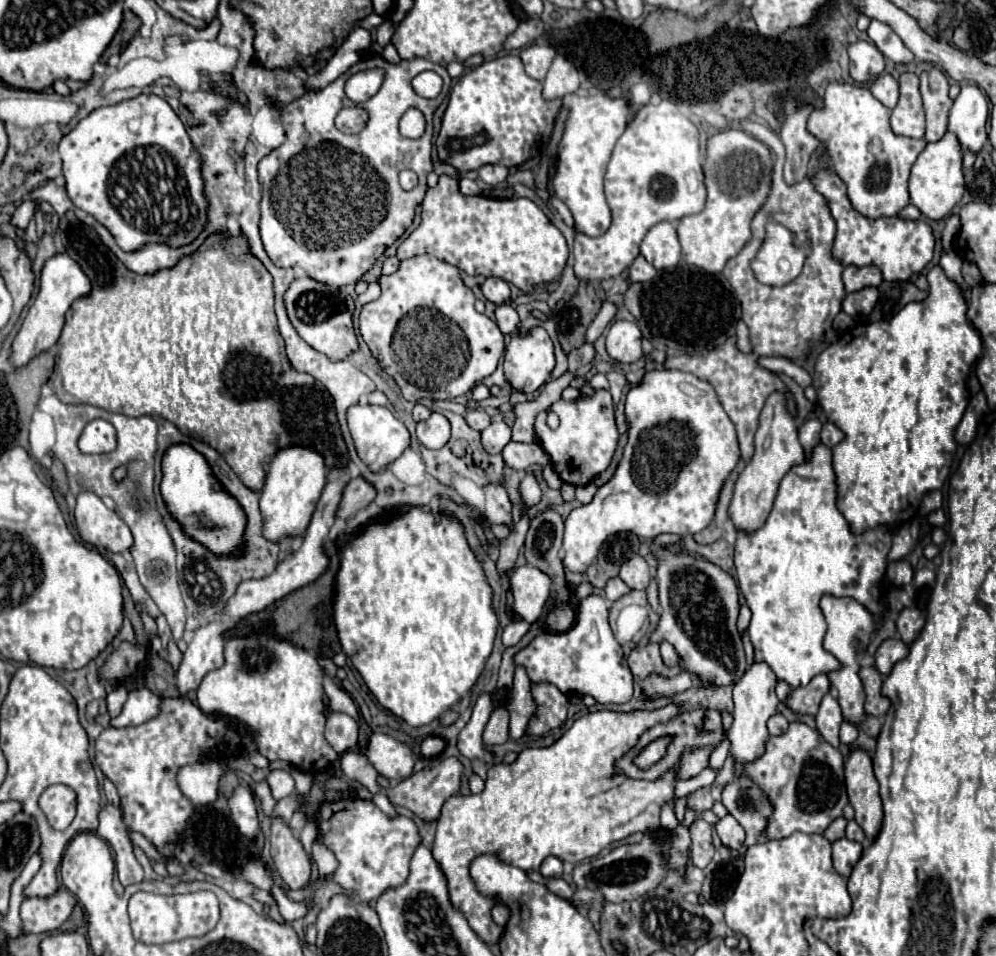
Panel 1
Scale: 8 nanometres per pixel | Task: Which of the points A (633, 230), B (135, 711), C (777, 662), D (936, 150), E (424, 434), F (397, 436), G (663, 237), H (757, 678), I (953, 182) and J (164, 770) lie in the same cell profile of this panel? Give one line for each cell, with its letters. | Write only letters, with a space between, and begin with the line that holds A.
A
B
C
D I
E
F
G
H
J

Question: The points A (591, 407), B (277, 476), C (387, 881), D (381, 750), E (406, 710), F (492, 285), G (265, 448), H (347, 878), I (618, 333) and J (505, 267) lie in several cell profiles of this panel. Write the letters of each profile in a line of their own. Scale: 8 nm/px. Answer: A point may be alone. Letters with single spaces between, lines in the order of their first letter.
A
B
C H
D
E
F
G
I
J

